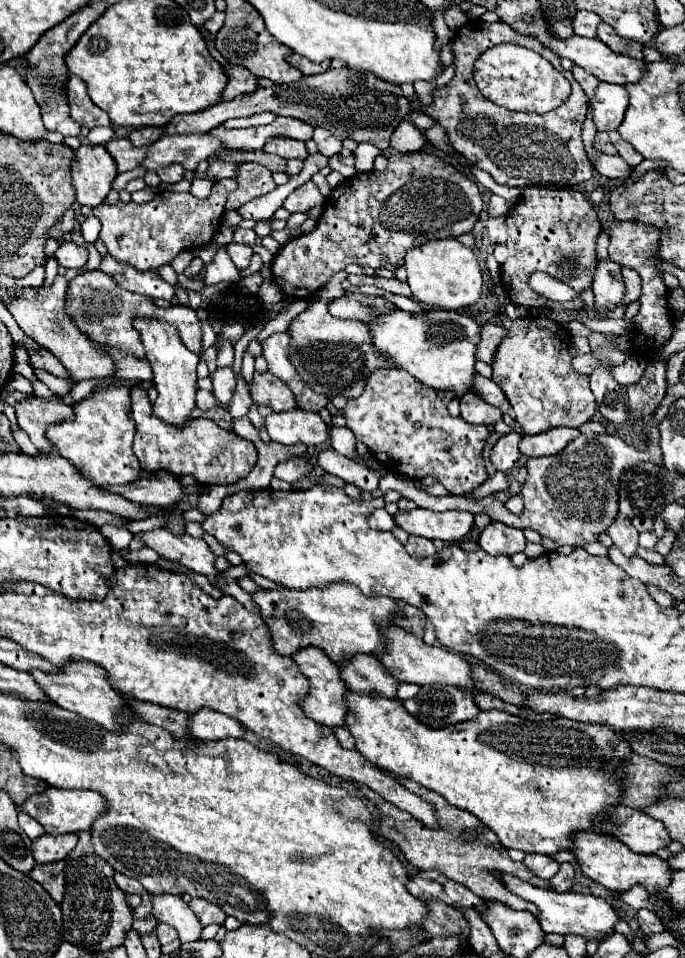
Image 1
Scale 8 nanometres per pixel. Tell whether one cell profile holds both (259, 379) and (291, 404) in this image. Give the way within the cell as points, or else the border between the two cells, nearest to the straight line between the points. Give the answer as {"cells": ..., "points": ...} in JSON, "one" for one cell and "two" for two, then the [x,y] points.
{"cells":"one","points":[[285,397]]}

